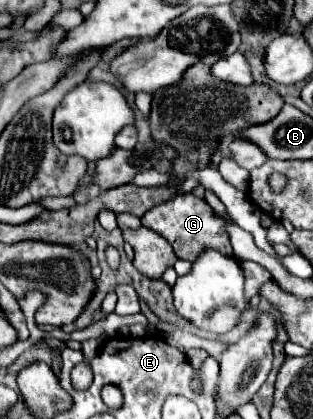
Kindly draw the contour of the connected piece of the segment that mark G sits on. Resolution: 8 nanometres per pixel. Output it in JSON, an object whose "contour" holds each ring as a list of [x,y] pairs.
{"contour":[[[178,193],[164,205],[152,207],[150,211],[146,211],[146,215],[142,215],[142,225],[162,235],[172,245],[178,259],[186,259],[192,263],[202,255],[204,249],[214,249],[220,251],[222,255],[232,255],[224,219],[214,215],[212,207],[204,199],[198,199],[192,193]]]}

